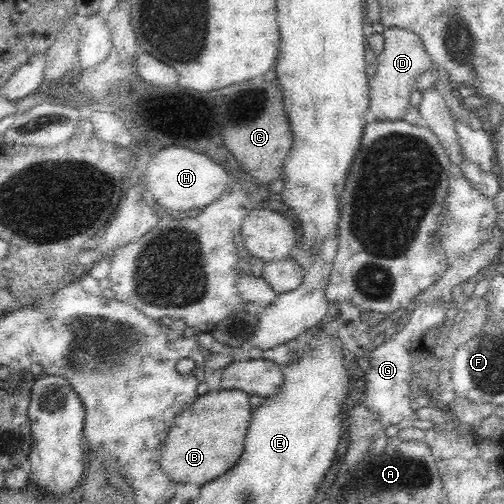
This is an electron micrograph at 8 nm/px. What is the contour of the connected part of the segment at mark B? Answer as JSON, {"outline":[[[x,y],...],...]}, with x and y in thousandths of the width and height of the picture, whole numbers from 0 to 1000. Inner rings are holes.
{"outline":[[[480,774],[415,776],[345,829],[345,845],[337,845],[317,889],[321,905],[315,913],[337,952],[399,966],[440,944],[472,917],[502,815],[494,790]]]}

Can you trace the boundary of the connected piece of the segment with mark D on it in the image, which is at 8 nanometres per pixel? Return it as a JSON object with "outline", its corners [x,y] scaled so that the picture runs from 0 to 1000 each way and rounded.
{"outline":[[[778,54],[758,63],[762,71],[762,97],[748,111],[750,137],[734,165],[732,220],[742,226],[744,238],[758,242],[782,242],[800,238],[813,218],[813,183],[819,175],[831,175],[829,155],[845,139],[861,137],[855,111],[845,103],[835,75],[794,56]]]}

